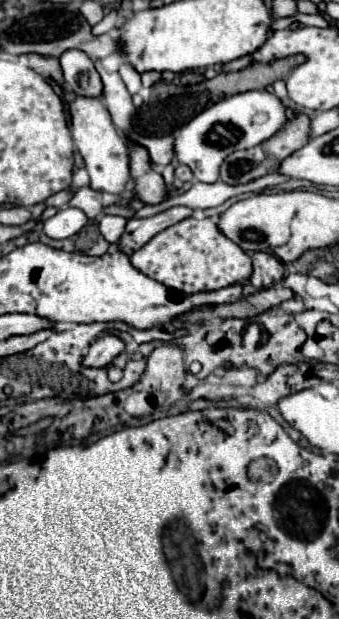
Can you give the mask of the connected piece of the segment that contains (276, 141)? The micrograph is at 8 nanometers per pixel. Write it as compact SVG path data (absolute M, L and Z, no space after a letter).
M298 112L298 116L288 122L276 136L272 136L270 140L254 146L254 148L248 148L248 150L236 150L232 152L220 166L220 180L228 182L228 184L244 184L244 182L250 182L258 176L264 176L272 170L278 168L280 160L284 160L286 156L290 156L290 152L302 148L306 142L308 142L308 132L310 132L310 118L304 114L304 112Z

